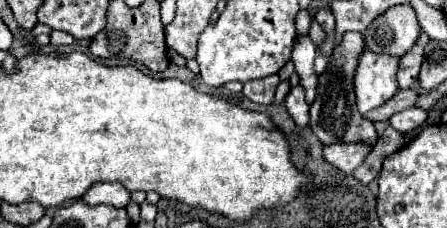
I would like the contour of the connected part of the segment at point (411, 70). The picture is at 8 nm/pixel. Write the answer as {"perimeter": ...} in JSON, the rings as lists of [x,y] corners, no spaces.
{"perimeter":[[[421,33],[419,41],[411,47],[411,51],[407,51],[401,59],[399,59],[399,73],[397,73],[397,83],[399,83],[399,89],[409,89],[417,75],[419,75],[419,65],[423,61],[423,47],[427,45],[429,37],[425,33]]]}

